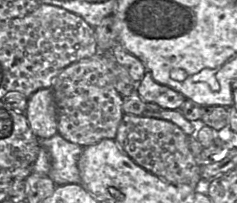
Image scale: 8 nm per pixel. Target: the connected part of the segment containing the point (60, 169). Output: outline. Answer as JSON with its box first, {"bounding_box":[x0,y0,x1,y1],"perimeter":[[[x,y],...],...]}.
{"bounding_box":[39,133,83,185],"perimeter":[[[59,133],[45,139],[39,139],[40,147],[51,155],[51,170],[48,176],[56,185],[81,184],[78,161],[83,147],[69,142]]]}

